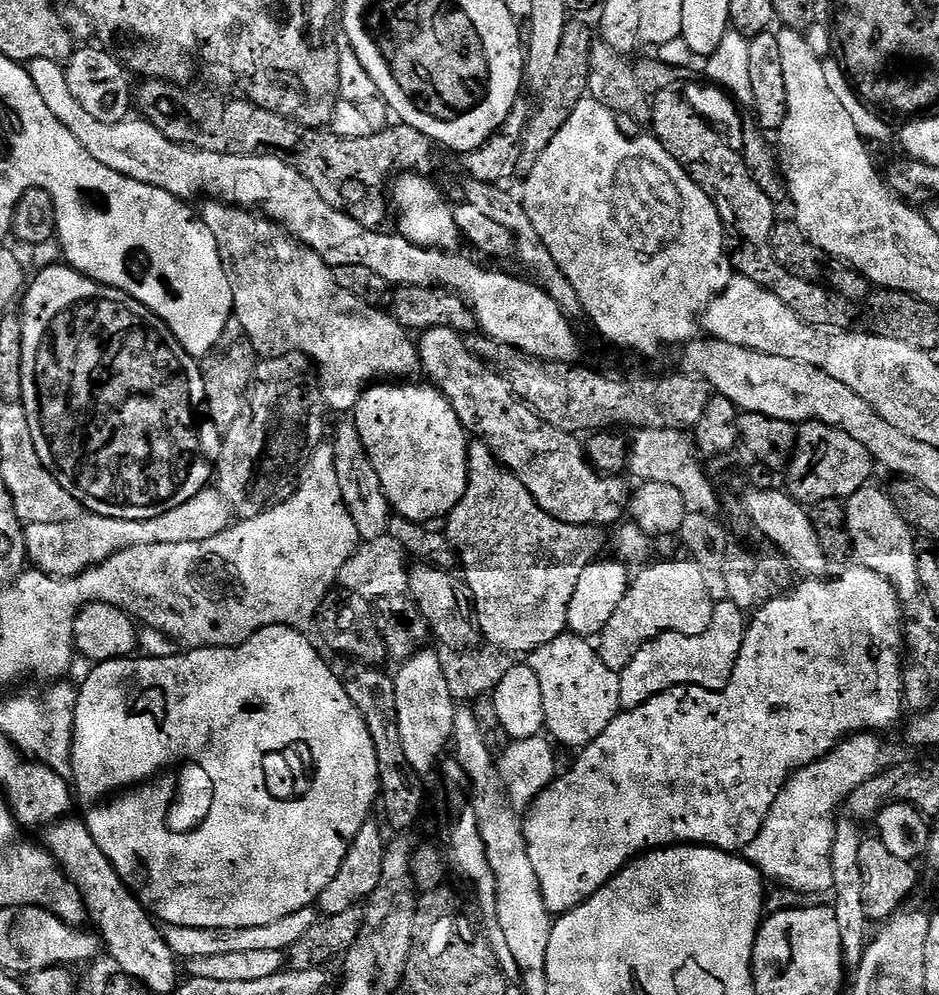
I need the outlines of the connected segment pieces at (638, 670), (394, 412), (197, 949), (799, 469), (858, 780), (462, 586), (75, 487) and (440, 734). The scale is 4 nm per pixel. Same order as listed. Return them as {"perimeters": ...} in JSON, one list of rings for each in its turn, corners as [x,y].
{"perimeters":[[[[724,598],[716,604],[710,626],[702,634],[687,636],[664,632],[646,642],[646,646],[642,646],[642,650],[638,650],[638,654],[634,654],[627,666],[619,671],[621,709],[637,708],[650,698],[685,684],[713,690],[725,688],[740,657],[745,627],[745,609],[734,606],[734,602]]],[[[376,382],[365,388],[360,393],[360,401],[357,402],[354,409],[354,423],[358,434],[362,438],[362,444],[366,446],[366,454],[370,458],[370,462],[374,462],[374,470],[378,470],[378,482],[382,482],[382,490],[386,494],[393,513],[398,516],[404,516],[407,520],[436,522],[432,520],[438,519],[439,516],[440,519],[447,517],[448,513],[454,510],[454,506],[458,506],[462,494],[466,494],[470,436],[465,429],[464,421],[458,418],[458,414],[454,414],[454,406],[450,406],[448,399],[435,386],[428,382],[423,382],[424,384],[412,383],[416,382]]],[[[315,907],[303,908],[286,918],[278,918],[278,922],[270,922],[270,926],[246,926],[234,930],[221,928],[171,928],[166,935],[170,950],[177,958],[185,961],[194,958],[206,958],[213,954],[239,954],[257,950],[278,950],[287,953],[298,941],[307,934],[307,931],[318,921],[318,912]]],[[[807,420],[798,428],[796,450],[786,469],[786,491],[805,506],[816,504],[819,500],[844,502],[858,490],[869,487],[872,468],[872,455],[866,446],[862,446],[862,442],[850,438],[850,434],[841,428],[823,424],[821,420]]],[[[856,734],[851,738],[845,738],[836,745],[836,749],[829,752],[813,764],[805,768],[797,768],[792,777],[784,784],[784,789],[778,794],[774,806],[770,806],[770,814],[754,842],[750,842],[743,849],[742,855],[760,871],[760,875],[769,881],[777,880],[777,885],[785,889],[801,894],[815,894],[829,890],[834,882],[832,873],[832,847],[834,846],[834,834],[838,823],[836,807],[847,801],[848,795],[858,786],[865,784],[870,778],[874,778],[880,772],[900,764],[906,758],[906,752],[900,748],[891,748],[888,744],[879,744],[877,737],[872,734]]],[[[427,562],[413,563],[408,571],[408,594],[418,605],[431,635],[439,644],[471,651],[481,645],[483,636],[477,626],[472,591],[459,575],[454,575],[449,569],[434,567]]],[[[59,263],[54,265],[53,268],[42,269],[33,280],[31,277],[30,283],[22,296],[22,304],[24,300],[24,312],[22,311],[22,394],[19,403],[24,405],[26,418],[30,418],[30,434],[34,434],[34,447],[38,450],[38,458],[42,458],[42,466],[46,466],[46,470],[50,470],[50,474],[54,474],[54,478],[58,478],[58,482],[63,488],[70,490],[70,494],[74,494],[74,498],[78,498],[78,502],[84,507],[85,513],[105,516],[106,518],[118,518],[119,520],[158,518],[158,514],[166,514],[166,510],[174,510],[174,506],[182,506],[182,502],[190,502],[190,498],[194,498],[194,494],[198,494],[203,488],[209,487],[214,476],[216,461],[220,459],[222,430],[206,415],[208,399],[206,398],[206,386],[204,385],[204,374],[201,365],[198,363],[197,357],[191,356],[181,346],[178,338],[166,326],[166,322],[162,322],[162,318],[158,318],[149,308],[142,306],[142,302],[138,302],[133,296],[126,295],[122,290],[96,283],[95,280],[90,279],[89,276],[83,276],[67,263]]],[[[418,650],[409,660],[403,661],[394,672],[396,701],[398,702],[398,730],[402,730],[402,746],[406,749],[406,762],[416,772],[427,774],[441,763],[444,747],[454,740],[454,714],[458,702],[451,696],[442,674],[436,650]]]]}

